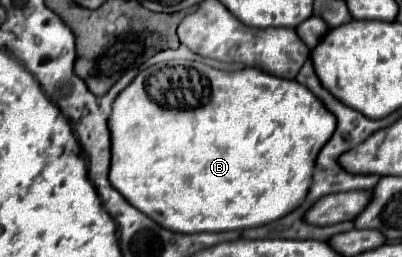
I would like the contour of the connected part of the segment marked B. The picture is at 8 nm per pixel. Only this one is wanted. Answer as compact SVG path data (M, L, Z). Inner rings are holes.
M195 60L155 64L139 72L113 102L109 180L131 206L173 232L229 232L265 226L305 202L317 154L333 136L335 120L297 80L281 80L253 68L223 72Z

